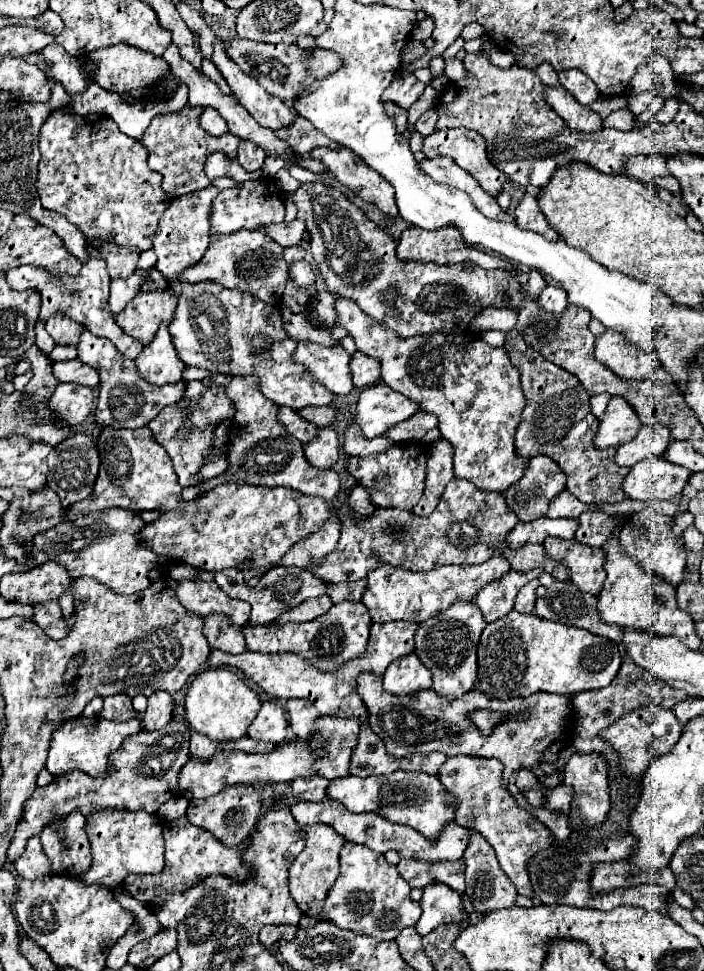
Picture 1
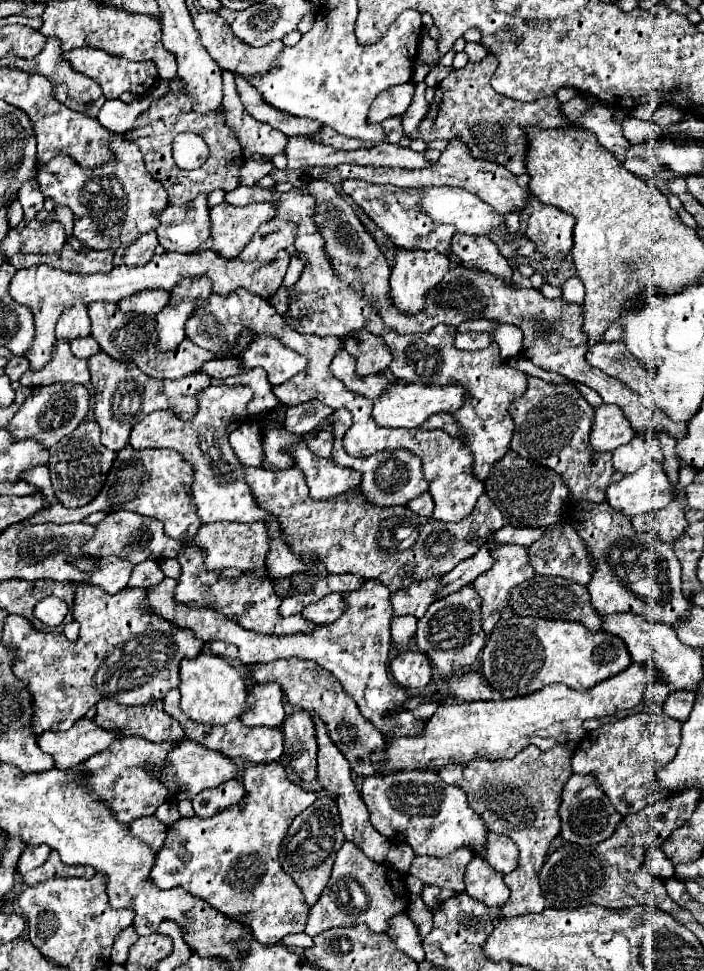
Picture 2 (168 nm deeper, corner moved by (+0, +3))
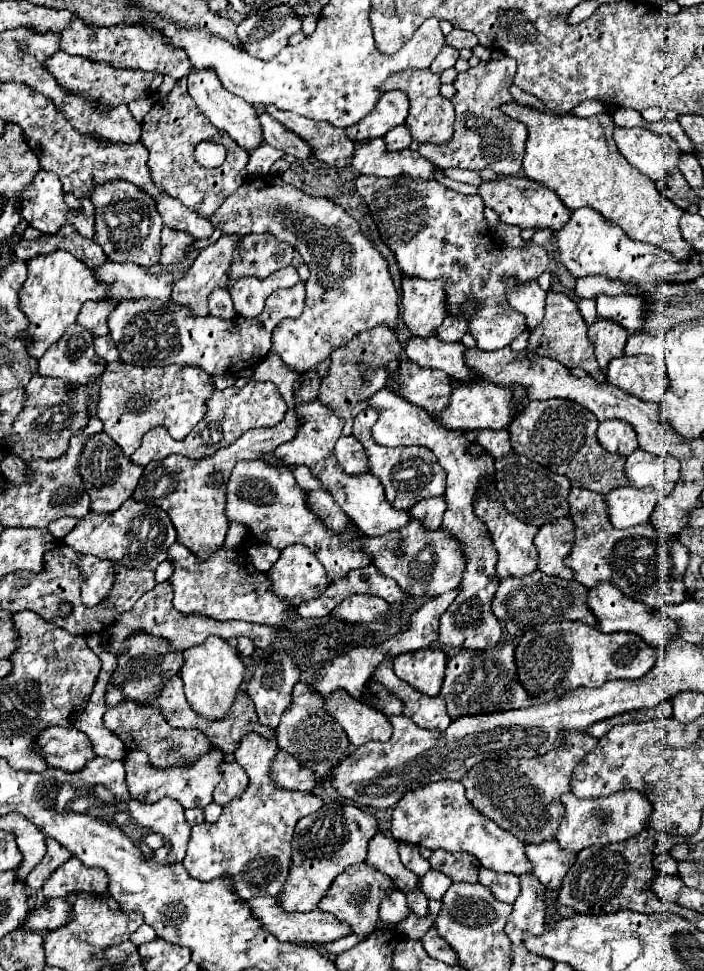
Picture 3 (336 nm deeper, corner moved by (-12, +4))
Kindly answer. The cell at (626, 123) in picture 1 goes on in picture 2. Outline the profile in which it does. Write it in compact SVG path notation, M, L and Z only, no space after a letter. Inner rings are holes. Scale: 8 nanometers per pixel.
M630 116L624 118L622 130L624 130L624 136L632 144L650 144L650 142L656 142L664 136L664 130L658 124L636 120L636 118L630 118Z

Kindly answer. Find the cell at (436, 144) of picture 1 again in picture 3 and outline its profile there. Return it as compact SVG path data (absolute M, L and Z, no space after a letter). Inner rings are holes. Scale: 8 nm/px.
M496 177L492 181L484 181L482 185L478 185L478 195L484 199L486 207L490 207L498 213L500 221L518 225L520 229L550 227L552 231L556 231L570 217L570 211L562 205L562 201L556 197L554 191L546 189L544 185L540 185L536 181L530 181L528 177Z

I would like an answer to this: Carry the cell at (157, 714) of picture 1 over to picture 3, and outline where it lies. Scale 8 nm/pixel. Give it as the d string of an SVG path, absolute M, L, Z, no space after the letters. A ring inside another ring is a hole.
M124 701L124 705L116 705L116 709L108 709L104 713L104 725L116 733L126 749L142 749L148 753L150 763L154 767L168 767L172 763L178 761L196 761L200 755L210 751L210 741L204 737L204 733L196 731L196 729L172 729L172 725L168 725L168 721L164 721L164 715L160 715L160 709L156 707L146 707L146 705L138 705L136 701Z

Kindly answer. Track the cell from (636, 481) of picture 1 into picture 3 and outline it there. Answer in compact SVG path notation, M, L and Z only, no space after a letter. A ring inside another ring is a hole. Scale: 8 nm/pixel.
M664 483L664 491L656 487L618 487L606 495L610 523L616 529L628 529L634 525L646 525L650 521L652 509L662 501L668 493L672 493L672 483Z

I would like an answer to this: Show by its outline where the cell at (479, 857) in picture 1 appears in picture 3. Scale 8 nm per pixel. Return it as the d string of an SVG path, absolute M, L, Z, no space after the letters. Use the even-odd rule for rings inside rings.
M480 869L478 881L492 891L492 895L502 903L514 903L520 893L518 877L512 873L496 873L490 869Z

